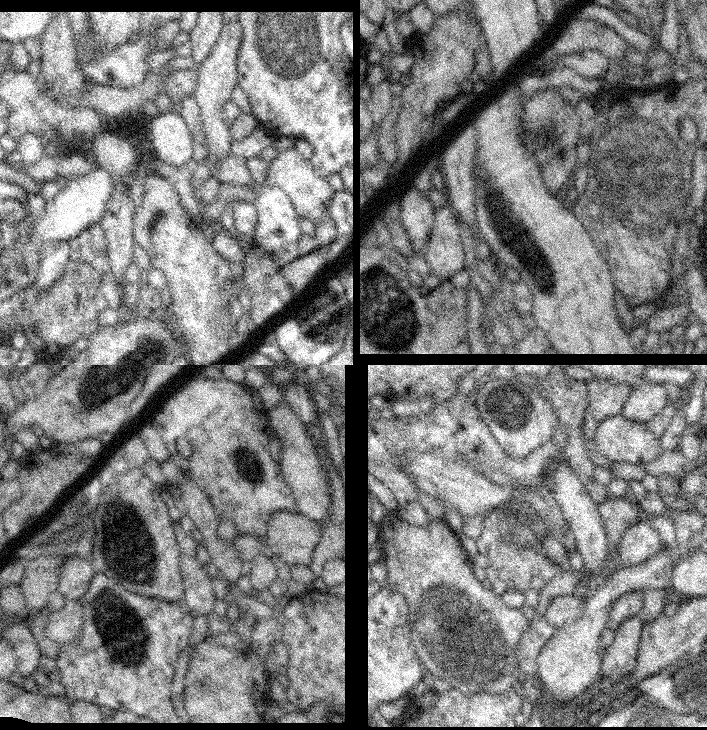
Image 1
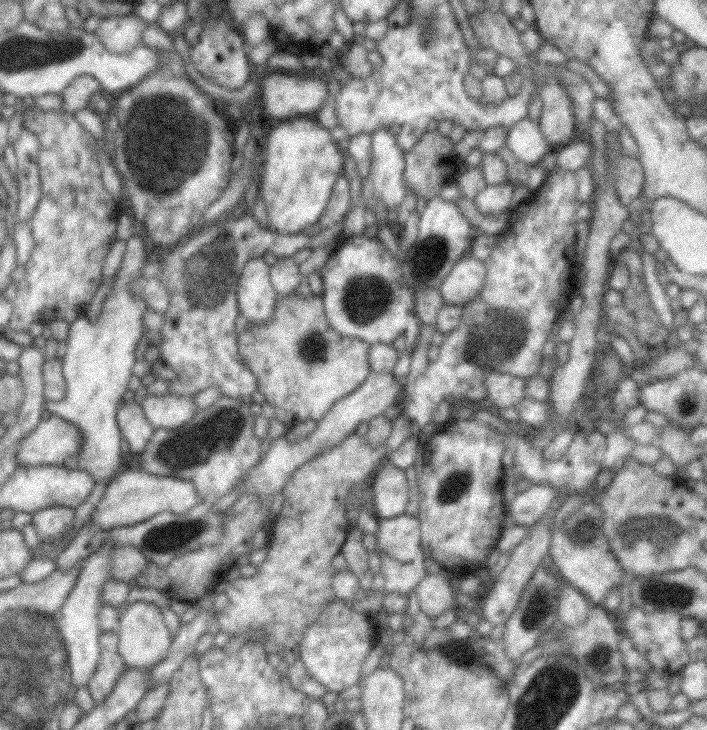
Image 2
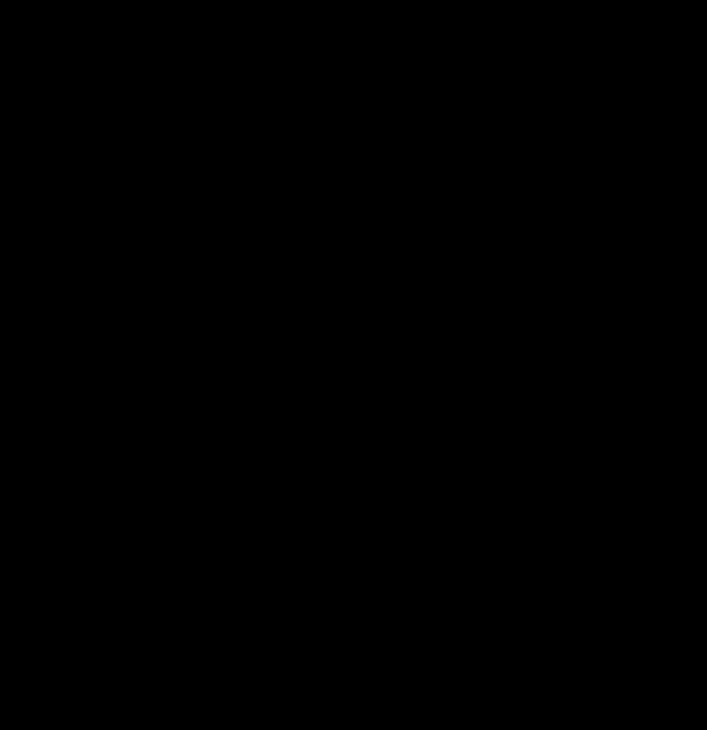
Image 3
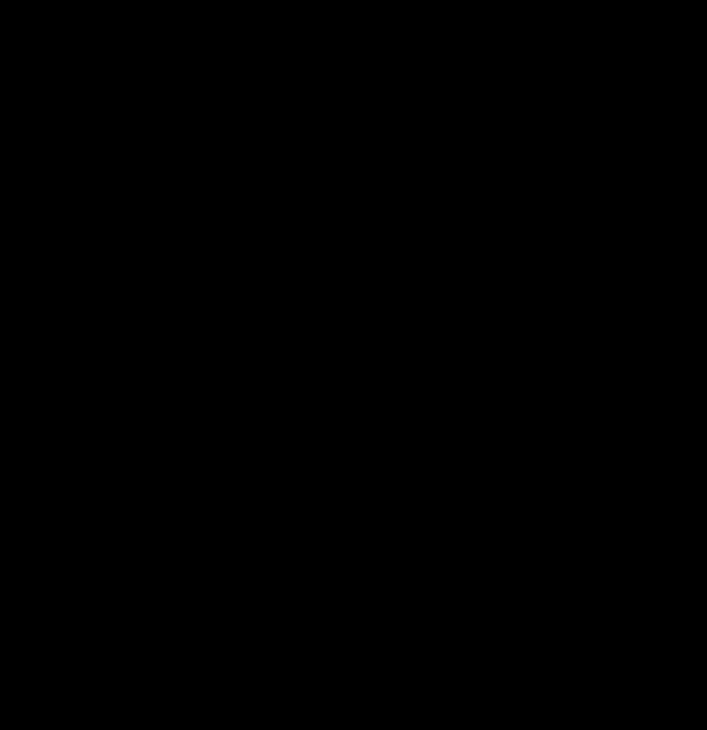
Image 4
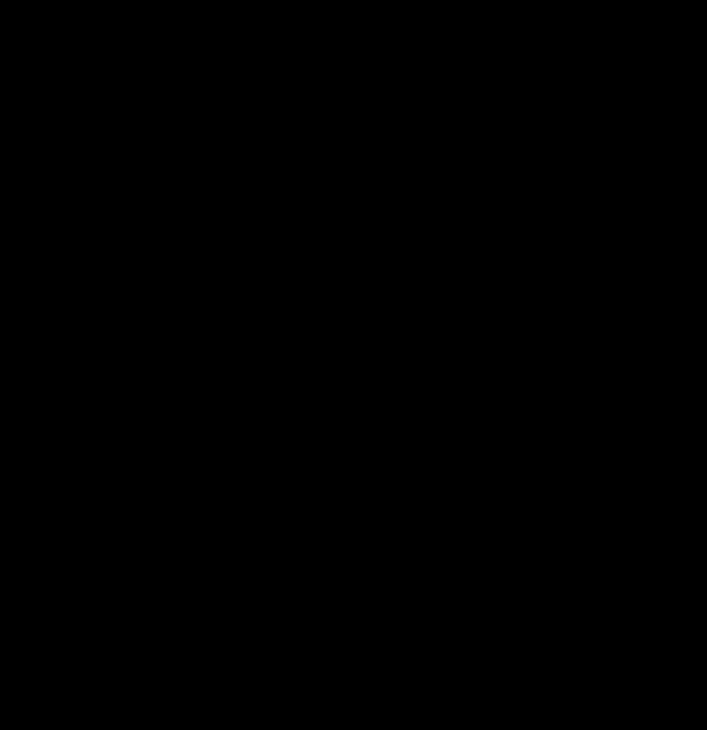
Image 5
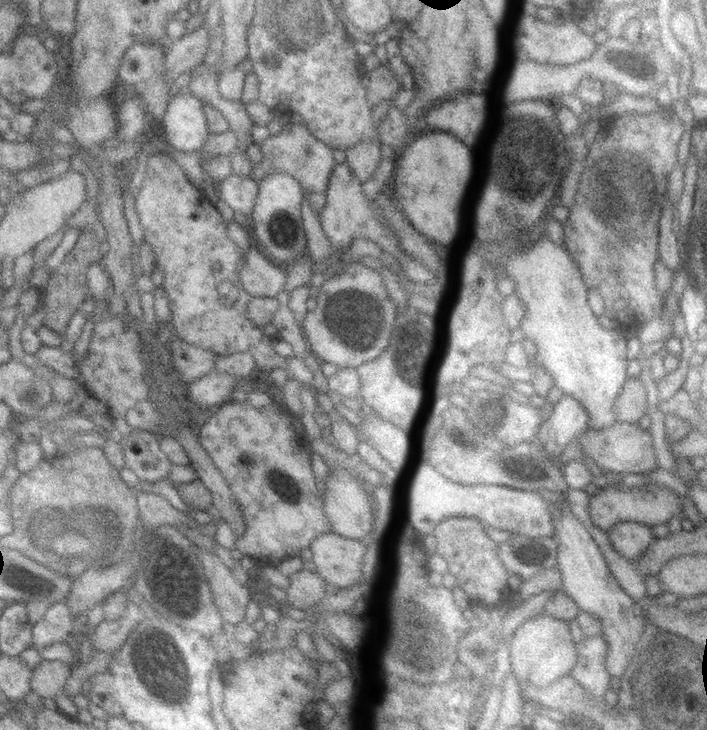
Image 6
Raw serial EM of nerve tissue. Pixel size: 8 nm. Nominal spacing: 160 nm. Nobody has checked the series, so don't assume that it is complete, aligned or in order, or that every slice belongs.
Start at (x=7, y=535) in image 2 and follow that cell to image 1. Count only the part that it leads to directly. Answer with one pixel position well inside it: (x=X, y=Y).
(x=695, y=576)

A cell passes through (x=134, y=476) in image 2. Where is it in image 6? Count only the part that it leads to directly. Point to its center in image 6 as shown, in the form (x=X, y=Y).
(x=429, y=499)

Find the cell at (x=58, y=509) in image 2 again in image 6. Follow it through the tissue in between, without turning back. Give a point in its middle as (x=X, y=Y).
(x=630, y=539)

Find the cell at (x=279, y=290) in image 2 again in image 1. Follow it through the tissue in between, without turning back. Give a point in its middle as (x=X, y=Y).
(x=418, y=212)

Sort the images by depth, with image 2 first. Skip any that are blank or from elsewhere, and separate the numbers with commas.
2, 6, 1

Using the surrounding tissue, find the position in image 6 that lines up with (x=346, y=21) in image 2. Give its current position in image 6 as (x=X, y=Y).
(x=384, y=40)

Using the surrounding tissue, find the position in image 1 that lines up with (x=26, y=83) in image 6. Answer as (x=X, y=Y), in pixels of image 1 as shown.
(x=20, y=95)

